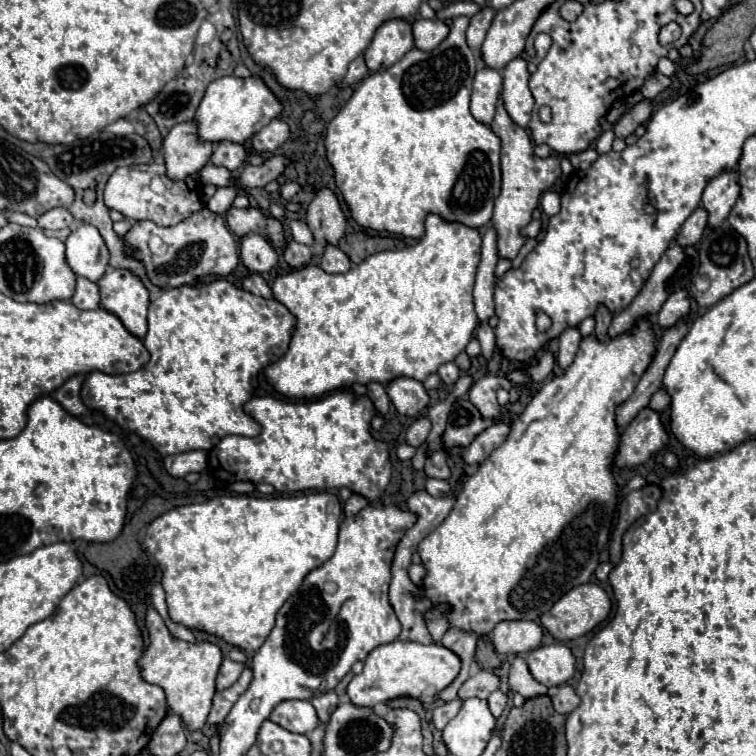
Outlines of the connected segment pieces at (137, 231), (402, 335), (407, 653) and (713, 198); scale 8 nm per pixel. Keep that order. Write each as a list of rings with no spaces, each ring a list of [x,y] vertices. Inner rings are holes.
[[[207,207],[171,227],[159,227],[153,221],[135,221],[131,229],[121,237],[121,241],[125,245],[125,255],[141,261],[145,265],[149,281],[161,289],[179,285],[197,285],[197,281],[205,275],[227,277],[239,263],[235,237],[227,229],[223,217]],[[151,237],[159,237],[167,245],[167,251],[163,255],[151,253],[147,245]]]
[[[429,215],[425,219],[425,235],[413,247],[407,247],[407,249],[401,249],[401,251],[375,253],[375,255],[367,257],[363,263],[351,267],[351,271],[341,273],[341,275],[331,275],[331,273],[325,273],[321,267],[307,265],[299,271],[277,277],[273,287],[271,287],[273,297],[279,303],[283,303],[291,311],[291,315],[295,317],[295,331],[293,331],[287,353],[281,359],[277,359],[275,363],[269,363],[265,367],[265,377],[267,377],[269,385],[284,397],[302,401],[302,399],[316,400],[325,393],[331,393],[331,391],[337,391],[337,389],[343,389],[343,387],[351,387],[353,383],[367,385],[367,383],[375,381],[375,383],[387,385],[389,381],[393,381],[397,377],[411,377],[411,379],[417,379],[417,381],[425,381],[431,373],[435,373],[439,369],[439,365],[449,363],[459,353],[463,353],[465,345],[469,343],[469,339],[475,333],[477,315],[475,315],[475,309],[473,309],[473,295],[471,293],[473,293],[473,283],[475,283],[479,257],[481,257],[481,233],[477,229],[471,229],[467,225],[461,225],[461,223],[447,223],[439,215]]]
[[[391,641],[387,645],[375,647],[367,659],[365,667],[359,675],[347,685],[347,695],[353,705],[359,707],[373,707],[377,703],[395,699],[395,697],[413,697],[421,703],[433,703],[435,695],[443,691],[459,673],[461,661],[459,657],[445,649],[441,643],[419,645],[419,643],[405,643],[405,641]]]
[[[725,171],[707,183],[701,203],[709,213],[707,217],[709,227],[717,229],[727,219],[737,197],[739,197],[739,183],[735,171]]]

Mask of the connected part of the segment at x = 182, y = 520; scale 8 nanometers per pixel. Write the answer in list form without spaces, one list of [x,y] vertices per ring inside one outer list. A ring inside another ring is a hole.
[[[305,493],[305,495],[297,495],[297,497],[263,497],[263,495],[223,495],[223,497],[213,497],[207,503],[201,505],[183,505],[177,509],[167,511],[165,515],[157,517],[151,521],[151,525],[147,527],[145,539],[143,539],[143,549],[159,563],[163,565],[163,579],[161,583],[165,583],[165,595],[167,595],[167,607],[169,607],[169,617],[171,621],[175,621],[177,625],[183,625],[187,629],[199,629],[203,633],[215,635],[219,639],[225,639],[229,645],[235,645],[243,651],[257,651],[263,641],[267,639],[267,635],[271,633],[273,625],[275,625],[275,613],[279,611],[279,607],[287,601],[287,597],[291,597],[303,583],[305,575],[323,565],[335,551],[337,545],[337,531],[339,531],[339,519],[341,519],[341,503],[337,499],[337,495],[331,493]]]

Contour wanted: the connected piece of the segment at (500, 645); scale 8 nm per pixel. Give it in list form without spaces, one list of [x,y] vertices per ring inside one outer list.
[[[501,621],[493,629],[493,647],[497,655],[519,655],[537,649],[543,629],[535,621]]]

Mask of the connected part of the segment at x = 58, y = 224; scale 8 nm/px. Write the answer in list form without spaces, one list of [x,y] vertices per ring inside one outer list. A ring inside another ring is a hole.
[[[57,207],[57,209],[51,209],[47,213],[43,213],[39,219],[37,219],[39,227],[41,229],[47,229],[47,231],[59,231],[59,229],[65,229],[73,223],[73,217],[67,209],[63,207]]]

